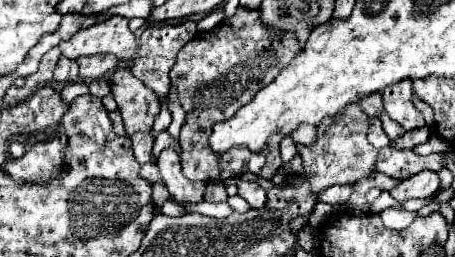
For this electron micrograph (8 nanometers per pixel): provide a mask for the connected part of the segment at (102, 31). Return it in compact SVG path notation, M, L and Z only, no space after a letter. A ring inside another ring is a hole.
M112 16L90 28L82 28L82 32L76 32L70 40L58 44L62 54L72 60L94 54L113 54L118 60L132 60L136 46L136 36L128 28L124 16Z

